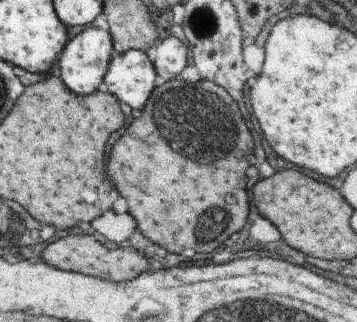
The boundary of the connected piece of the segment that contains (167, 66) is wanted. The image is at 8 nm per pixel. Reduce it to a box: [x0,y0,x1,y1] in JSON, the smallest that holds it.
[154,35,189,81]

